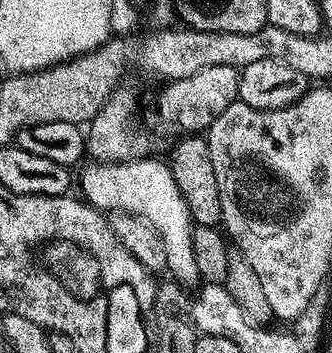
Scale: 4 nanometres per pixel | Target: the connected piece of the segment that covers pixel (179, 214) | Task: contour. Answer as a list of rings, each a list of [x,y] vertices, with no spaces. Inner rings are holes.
[[[148,160],[97,161],[85,164],[79,170],[80,177],[78,173],[79,192],[83,200],[98,210],[133,213],[143,217],[157,229],[162,235],[162,241],[166,243],[167,272],[180,283],[199,282],[200,272],[194,259],[192,242],[194,222],[186,207],[186,199],[182,199],[182,191],[178,191],[178,183],[174,183],[171,164],[164,162],[163,165],[160,161]]]

